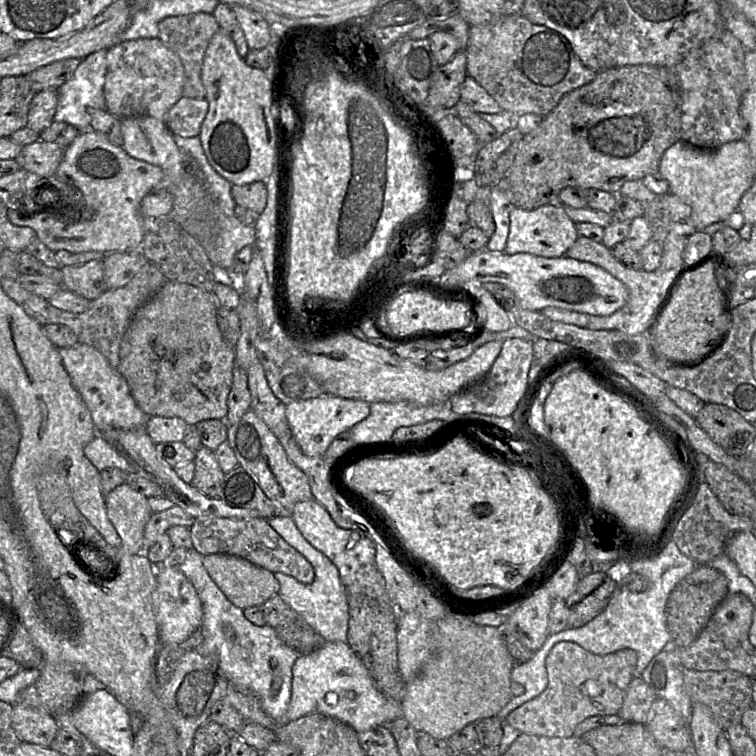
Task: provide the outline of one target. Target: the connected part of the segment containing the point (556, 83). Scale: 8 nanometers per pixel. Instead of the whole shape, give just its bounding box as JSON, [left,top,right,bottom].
[465,14,598,117]

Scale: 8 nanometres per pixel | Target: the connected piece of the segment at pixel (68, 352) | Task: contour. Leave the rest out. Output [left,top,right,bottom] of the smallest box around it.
[58,343,148,433]

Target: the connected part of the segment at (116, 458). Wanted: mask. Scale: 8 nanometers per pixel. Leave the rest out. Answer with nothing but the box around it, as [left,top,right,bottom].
[84,434,132,473]

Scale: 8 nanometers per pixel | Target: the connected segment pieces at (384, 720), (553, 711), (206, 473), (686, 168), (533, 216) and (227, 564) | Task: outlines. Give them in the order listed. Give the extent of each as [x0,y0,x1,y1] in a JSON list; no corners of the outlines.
[[276,641,402,733],[505,642,637,737],[191,446,223,497],[657,140,753,231],[504,202,579,258],[202,554,279,608]]

